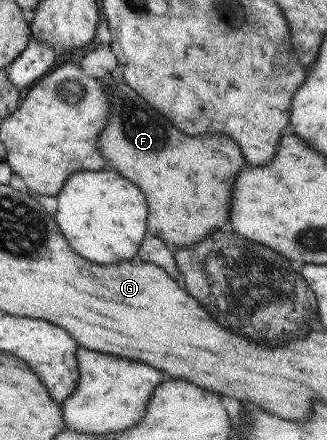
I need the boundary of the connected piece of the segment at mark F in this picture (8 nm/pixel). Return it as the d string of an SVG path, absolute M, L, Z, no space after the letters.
M107 74L99 80L105 84L109 98L109 118L99 138L99 150L107 164L137 184L147 198L149 234L139 246L139 258L163 268L183 287L184 278L174 259L173 249L191 246L227 222L231 186L235 174L245 164L241 150L237 142L225 138L225 134L183 136L169 118L163 118L151 106L145 108L147 102L125 82Z

